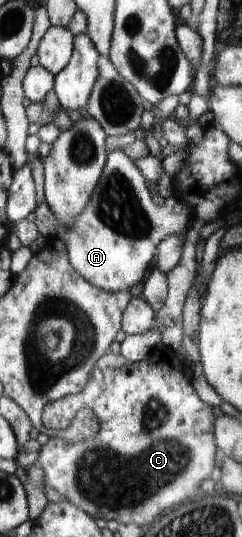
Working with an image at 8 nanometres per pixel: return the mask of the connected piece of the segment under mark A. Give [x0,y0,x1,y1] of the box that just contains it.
[58,150,191,293]

